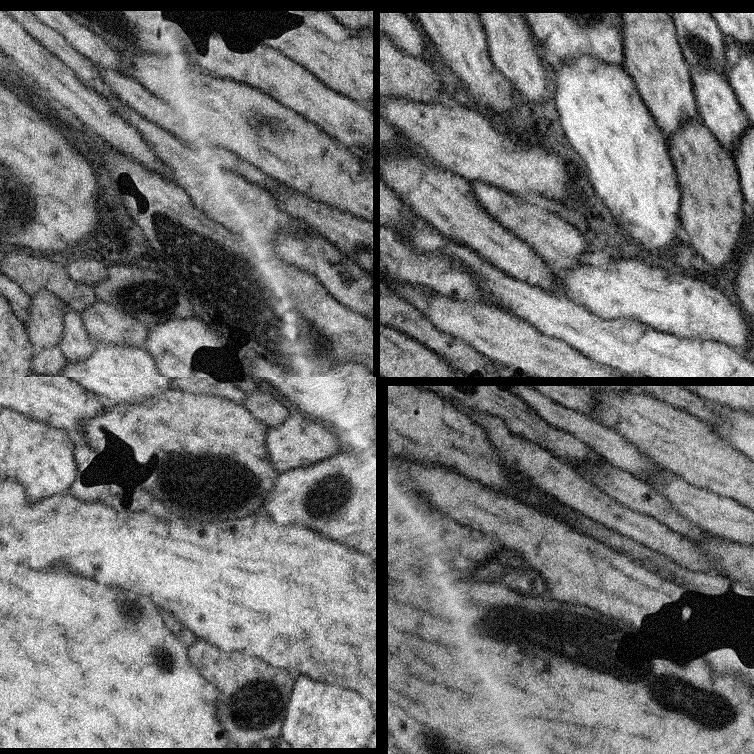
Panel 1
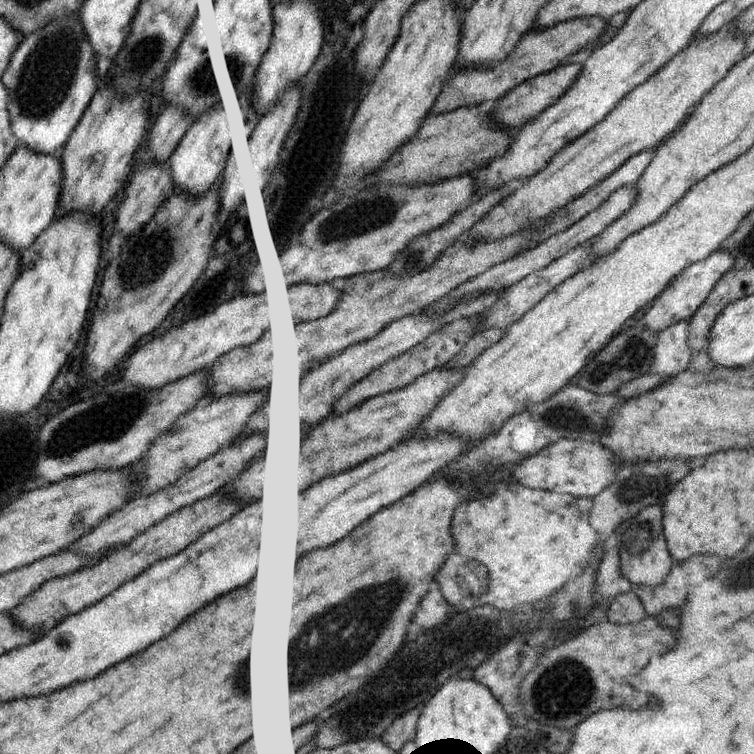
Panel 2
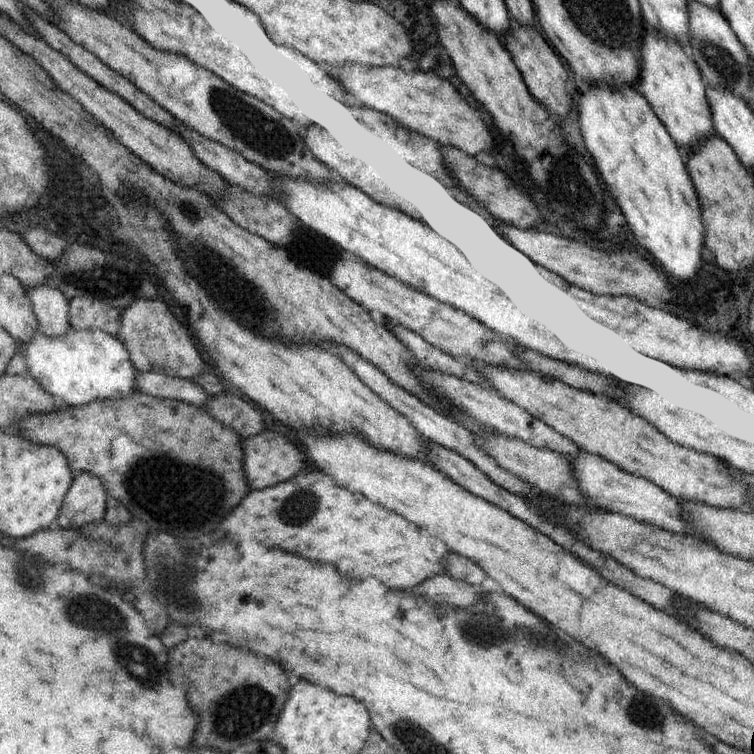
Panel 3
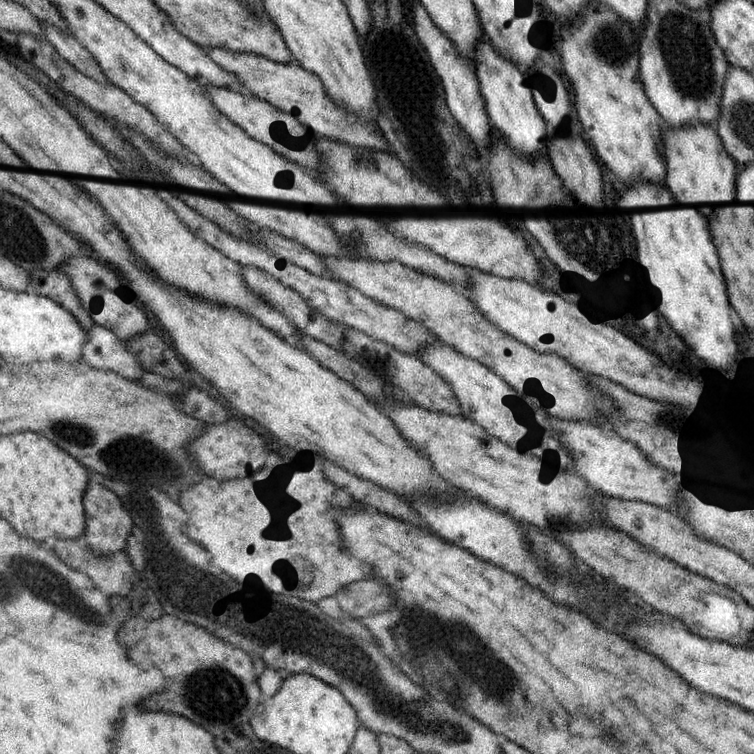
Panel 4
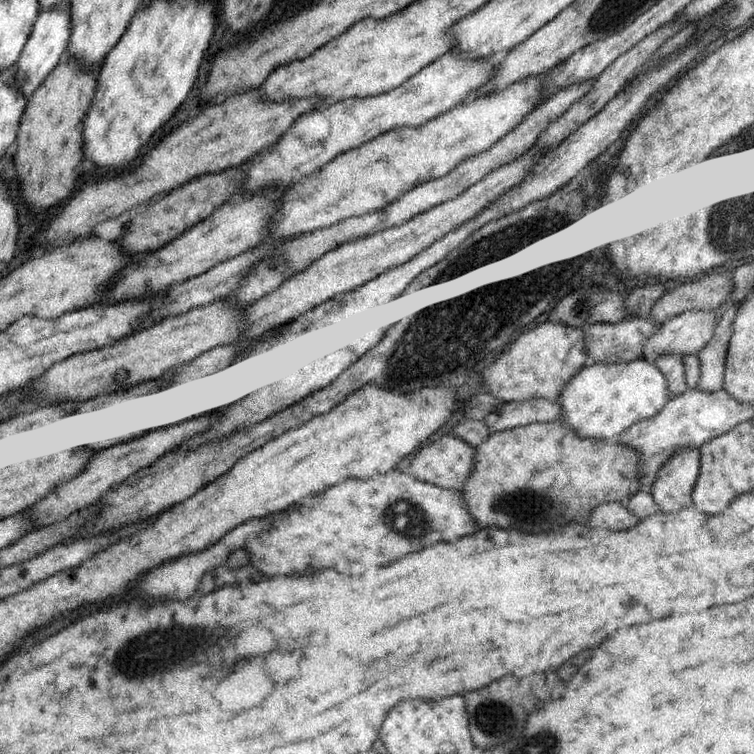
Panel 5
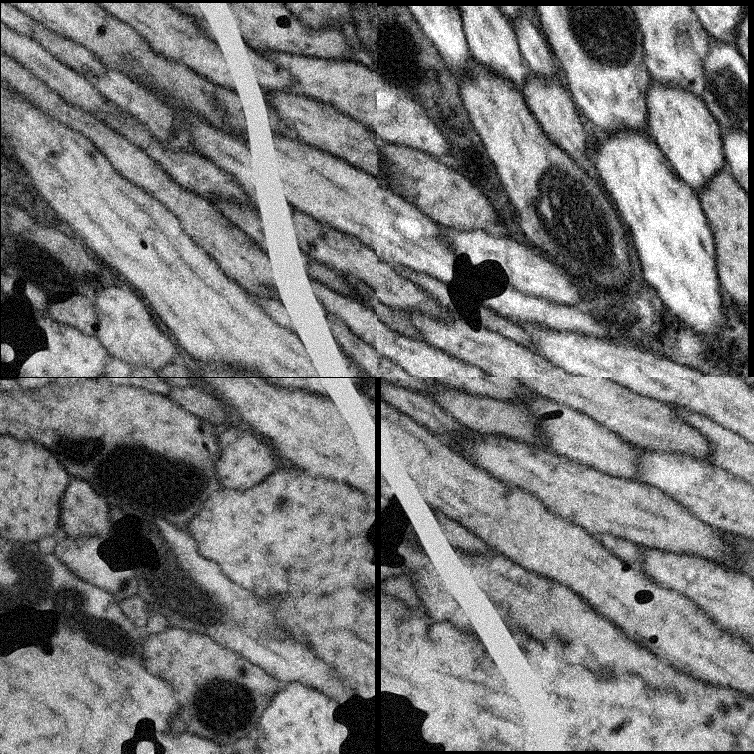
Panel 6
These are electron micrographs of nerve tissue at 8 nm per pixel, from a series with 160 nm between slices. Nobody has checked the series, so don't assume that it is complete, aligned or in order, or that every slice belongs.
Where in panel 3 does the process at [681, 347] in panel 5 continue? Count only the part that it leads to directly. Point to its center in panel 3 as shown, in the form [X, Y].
[9, 301]

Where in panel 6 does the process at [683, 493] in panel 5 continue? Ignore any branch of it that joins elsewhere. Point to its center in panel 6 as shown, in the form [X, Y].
[85, 514]

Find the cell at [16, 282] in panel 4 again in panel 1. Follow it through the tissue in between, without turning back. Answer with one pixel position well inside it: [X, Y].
[76, 344]

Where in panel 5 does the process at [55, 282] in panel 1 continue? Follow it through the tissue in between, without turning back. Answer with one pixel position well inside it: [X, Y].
[706, 295]

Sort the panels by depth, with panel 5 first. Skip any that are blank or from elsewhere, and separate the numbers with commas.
5, 1, 3, 6, 4, 2

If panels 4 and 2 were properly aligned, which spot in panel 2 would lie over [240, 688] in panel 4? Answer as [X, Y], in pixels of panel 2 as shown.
[518, 693]

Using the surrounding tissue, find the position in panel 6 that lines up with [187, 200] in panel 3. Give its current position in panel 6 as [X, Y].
[181, 201]

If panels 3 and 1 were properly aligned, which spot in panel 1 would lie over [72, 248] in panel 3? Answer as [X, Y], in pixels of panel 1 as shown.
[76, 254]

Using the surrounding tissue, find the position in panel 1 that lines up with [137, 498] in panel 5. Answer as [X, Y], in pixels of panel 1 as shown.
[628, 490]

